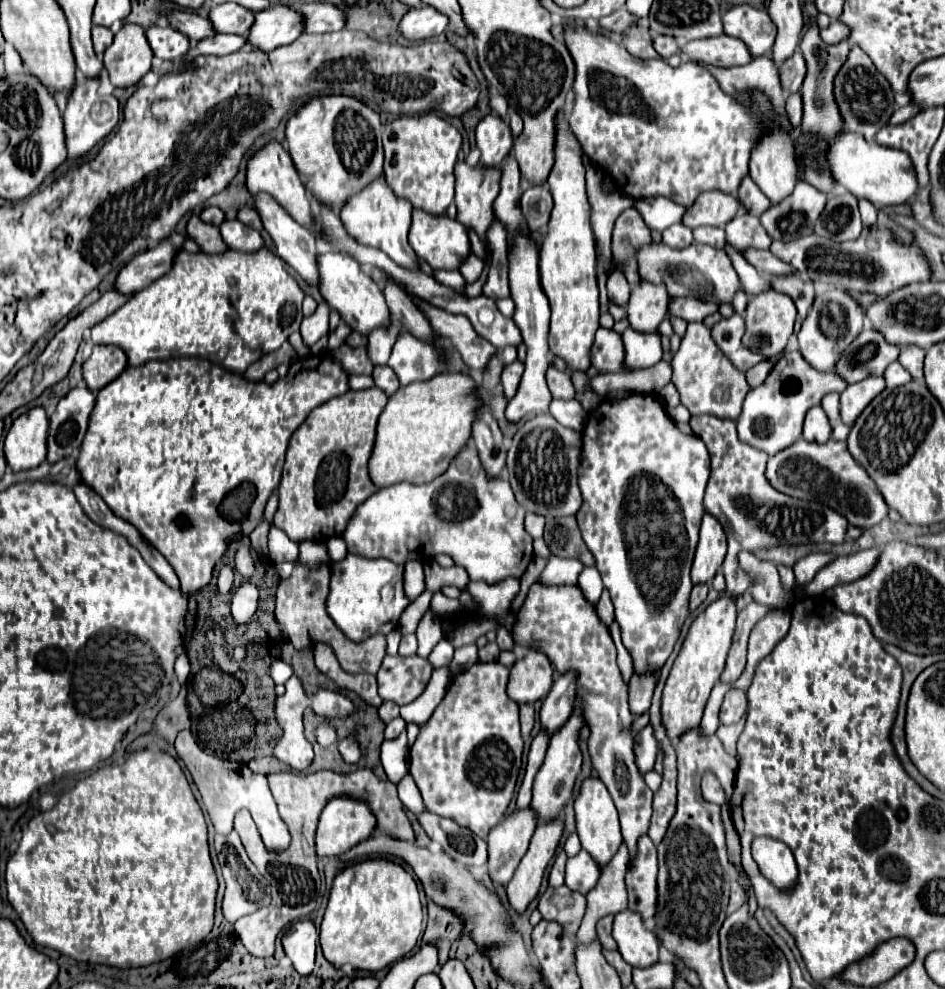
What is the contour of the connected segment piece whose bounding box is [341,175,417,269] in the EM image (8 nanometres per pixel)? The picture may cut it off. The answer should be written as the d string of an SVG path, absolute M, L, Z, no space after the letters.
M381 175L345 201L345 205L341 207L341 221L345 223L345 229L349 231L349 235L353 235L359 243L377 247L385 251L401 267L413 269L417 267L415 265L417 257L407 241L407 233L411 225L411 209L413 209L411 203L407 199L399 199L393 193L393 189L387 185L385 175Z

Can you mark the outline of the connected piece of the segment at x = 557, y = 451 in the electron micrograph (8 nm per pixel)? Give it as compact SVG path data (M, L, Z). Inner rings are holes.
M537 415L517 429L507 453L507 471L511 489L521 507L543 517L567 517L581 509L583 499L577 485L581 445L579 431L563 427L549 415Z

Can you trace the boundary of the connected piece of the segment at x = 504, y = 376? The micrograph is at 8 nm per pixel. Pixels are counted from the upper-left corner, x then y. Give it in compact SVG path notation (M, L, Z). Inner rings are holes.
M517 359L511 365L505 365L503 373L501 373L501 383L505 387L505 397L511 399L519 387L519 379L523 375L523 363Z

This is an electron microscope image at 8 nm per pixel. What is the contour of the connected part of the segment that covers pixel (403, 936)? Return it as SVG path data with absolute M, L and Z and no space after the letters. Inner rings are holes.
M387 859L355 863L337 873L325 917L319 929L319 941L325 959L335 965L351 965L361 971L381 971L405 957L421 935L423 911L415 879L399 865Z

